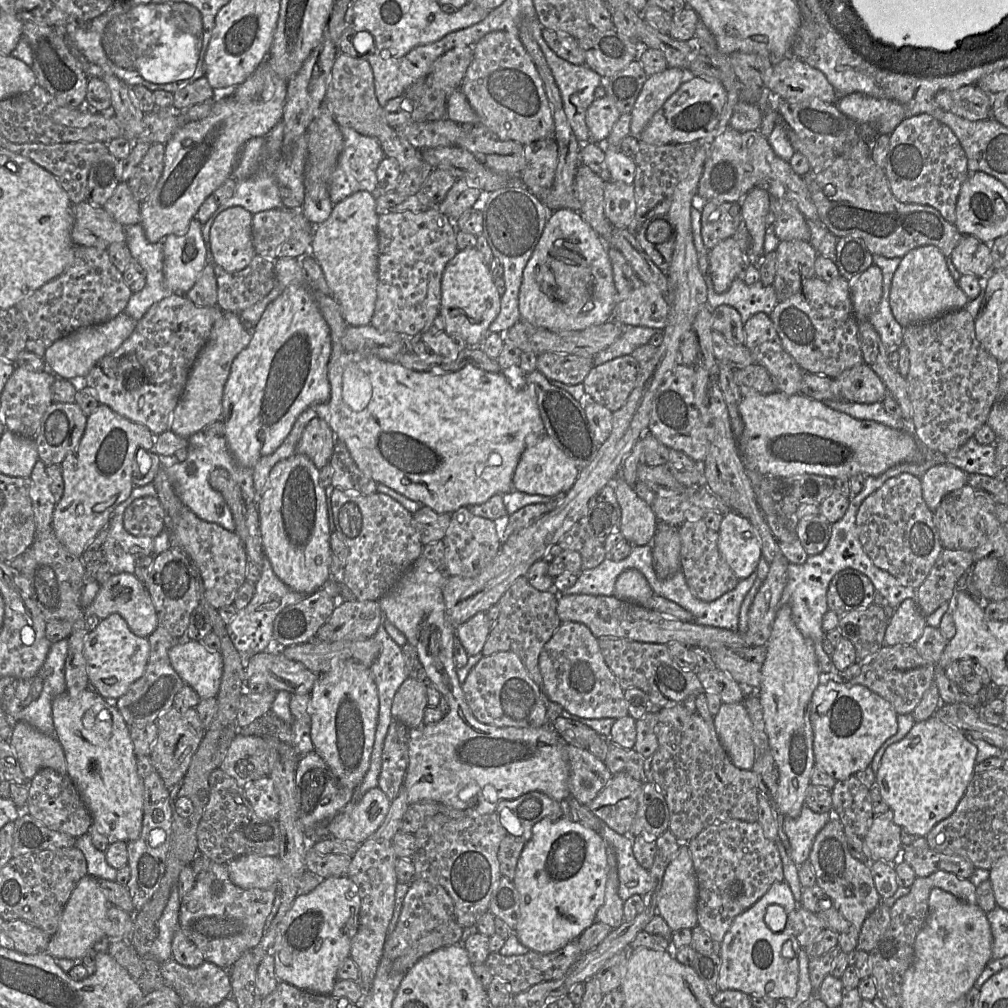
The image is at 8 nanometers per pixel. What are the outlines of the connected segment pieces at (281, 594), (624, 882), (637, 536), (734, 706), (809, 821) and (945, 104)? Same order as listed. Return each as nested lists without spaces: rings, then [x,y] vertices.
[[[263,554],[263,568],[259,580],[255,583],[255,592],[251,601],[244,609],[237,610],[235,617],[227,624],[229,637],[239,654],[243,657],[249,657],[266,651],[272,644],[273,623],[277,615],[284,608],[301,601],[304,597],[305,595],[292,590],[278,578],[278,576],[273,571],[271,562]]]
[[[602,822],[598,832],[607,846],[616,854],[619,897],[625,902],[633,895],[644,896],[652,889],[652,878],[649,871],[643,868],[634,857],[632,838],[621,835]]]
[[[623,476],[614,479],[616,498],[621,508],[620,531],[633,546],[651,545],[658,519],[650,505],[642,500]]]
[[[722,703],[713,723],[719,741],[734,766],[751,770],[754,764],[752,722],[743,703]]]
[[[806,805],[802,807],[798,817],[784,816],[783,832],[790,842],[786,852],[797,866],[809,860],[816,835],[832,816],[833,812],[816,813]]]
[[[977,85],[941,91],[936,94],[935,103],[943,110],[970,121],[992,118],[990,99]]]

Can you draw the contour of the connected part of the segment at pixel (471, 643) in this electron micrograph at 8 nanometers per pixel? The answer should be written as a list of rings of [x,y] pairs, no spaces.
[[[478,612],[456,628],[456,636],[469,656],[482,653],[491,631],[486,612]]]

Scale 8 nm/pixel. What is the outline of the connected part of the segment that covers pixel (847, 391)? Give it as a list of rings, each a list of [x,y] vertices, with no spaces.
[[[865,362],[849,370],[845,370],[833,380],[838,388],[839,401],[872,404],[875,402],[883,402],[889,394],[885,384]]]

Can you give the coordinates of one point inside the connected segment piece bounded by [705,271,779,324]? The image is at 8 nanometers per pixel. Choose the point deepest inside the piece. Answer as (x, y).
(748, 300)

